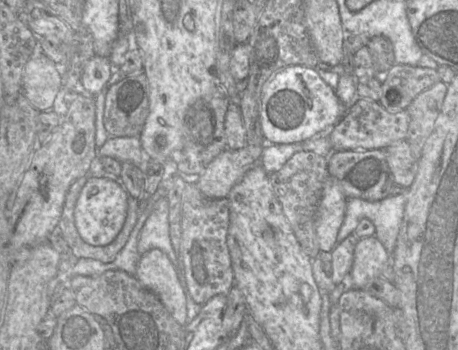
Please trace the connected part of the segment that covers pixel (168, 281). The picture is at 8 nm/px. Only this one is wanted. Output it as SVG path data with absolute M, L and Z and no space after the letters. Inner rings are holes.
M152 249L140 257L136 278L159 297L179 324L184 326L188 323L185 290L175 266L162 250Z

